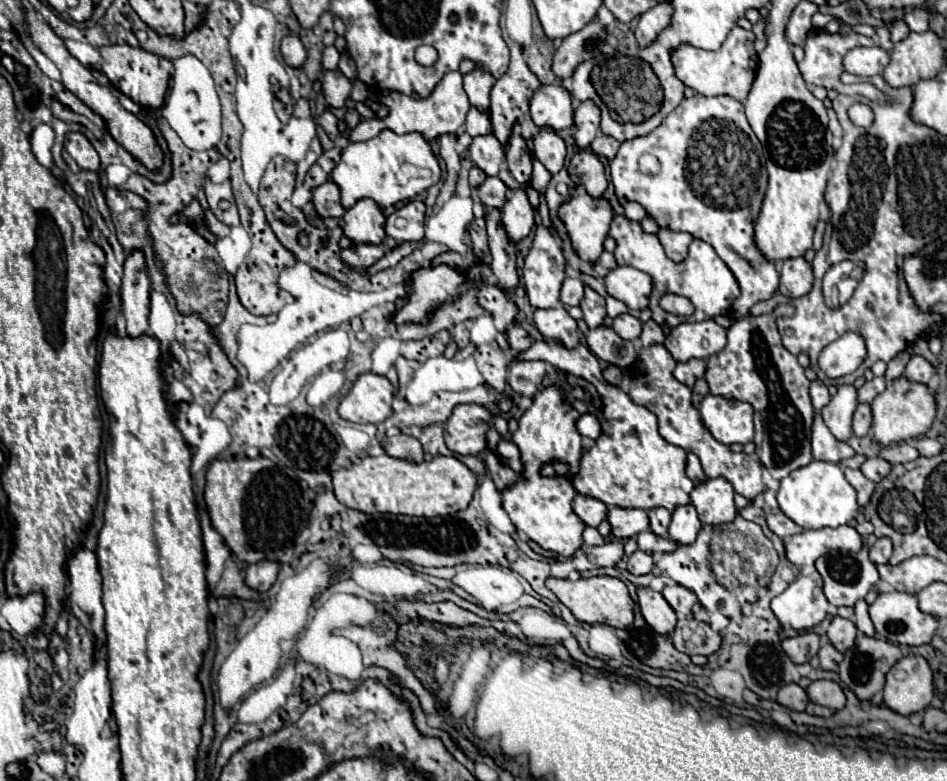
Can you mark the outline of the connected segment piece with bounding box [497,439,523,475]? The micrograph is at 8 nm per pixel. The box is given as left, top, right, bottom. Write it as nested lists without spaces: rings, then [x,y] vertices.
[[[501,439],[498,443],[497,450],[499,454],[506,459],[507,465],[518,475],[521,475],[523,472],[523,465],[517,446],[512,441]]]

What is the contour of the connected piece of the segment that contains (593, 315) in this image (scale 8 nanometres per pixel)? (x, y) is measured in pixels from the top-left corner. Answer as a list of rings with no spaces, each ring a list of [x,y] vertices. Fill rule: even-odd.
[[[585,286],[585,296],[579,306],[583,310],[583,320],[587,322],[589,328],[597,328],[597,324],[603,324],[603,318],[607,316],[603,296],[599,296],[595,290]]]

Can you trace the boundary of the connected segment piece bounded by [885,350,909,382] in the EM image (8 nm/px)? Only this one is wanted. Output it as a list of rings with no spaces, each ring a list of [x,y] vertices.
[[[907,350],[899,352],[899,354],[897,354],[889,364],[887,364],[887,372],[885,372],[887,382],[891,382],[891,380],[903,376],[903,370],[905,370],[907,362],[909,362],[909,352],[907,352]]]

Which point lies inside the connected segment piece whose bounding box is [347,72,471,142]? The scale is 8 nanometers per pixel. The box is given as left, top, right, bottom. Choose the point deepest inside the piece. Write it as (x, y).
(444, 111)

